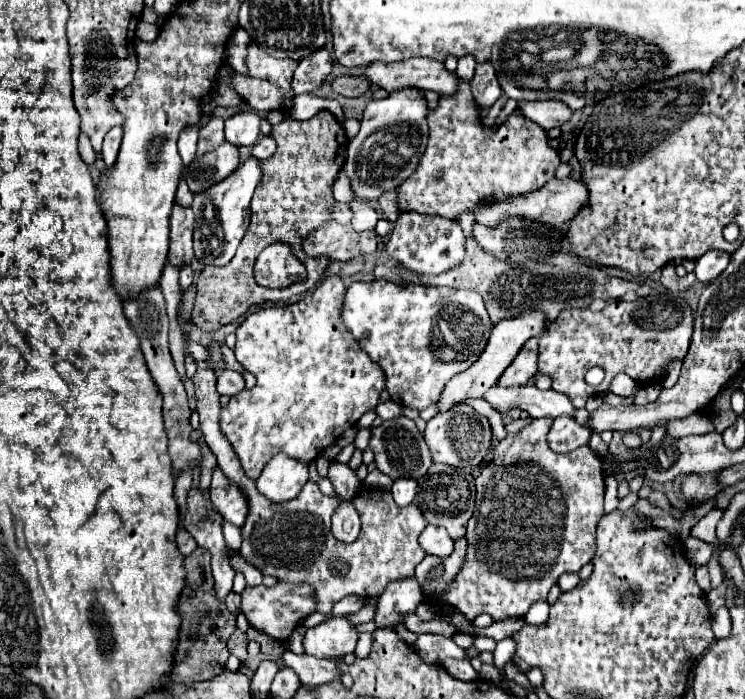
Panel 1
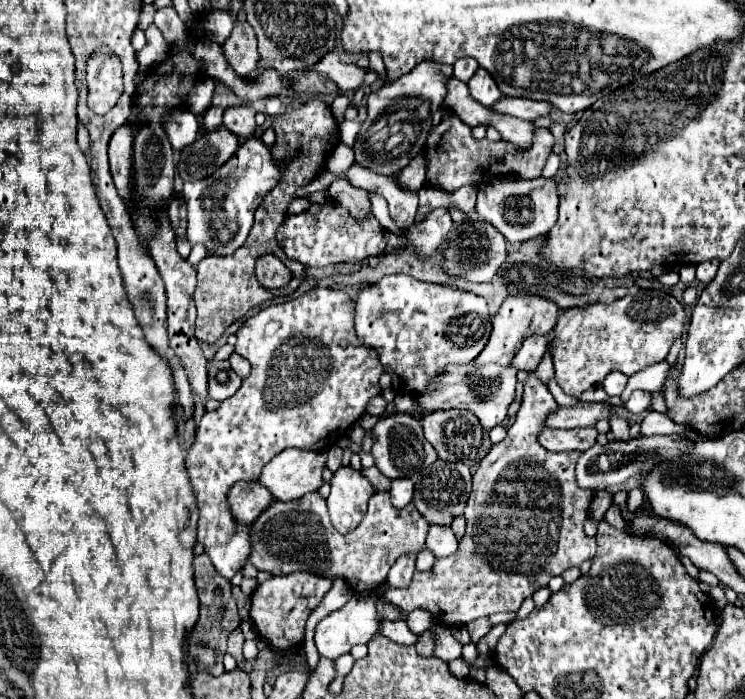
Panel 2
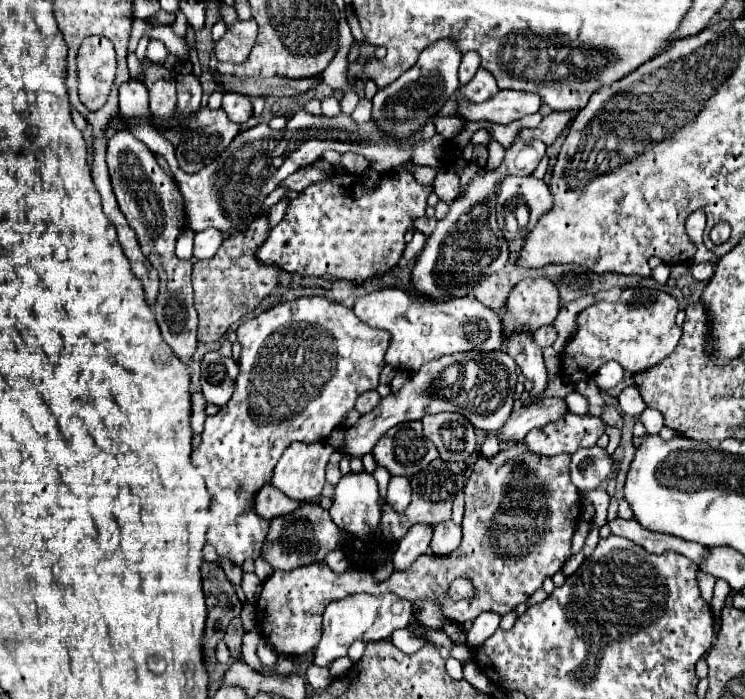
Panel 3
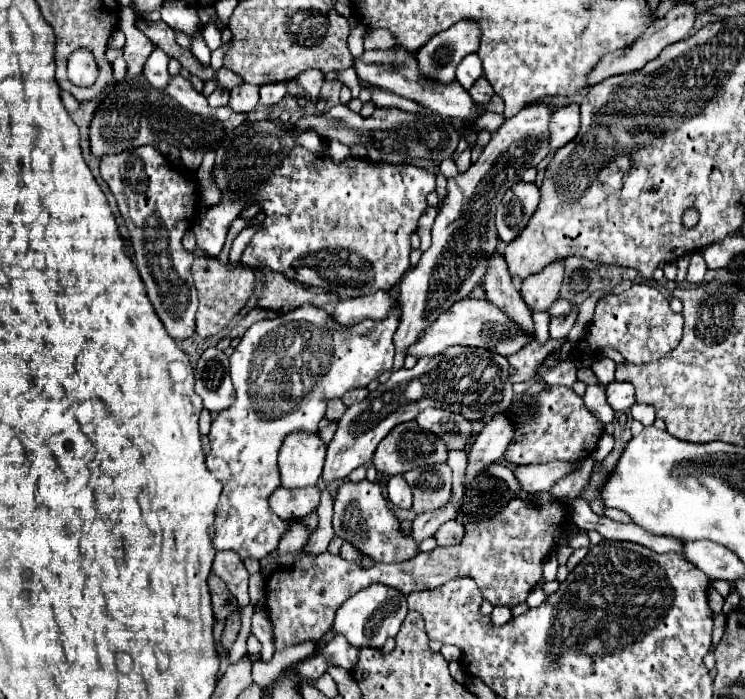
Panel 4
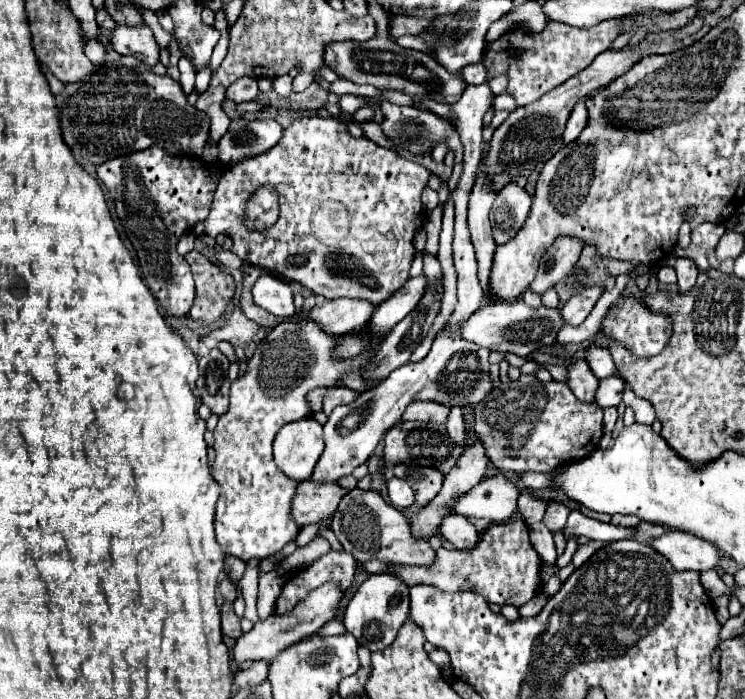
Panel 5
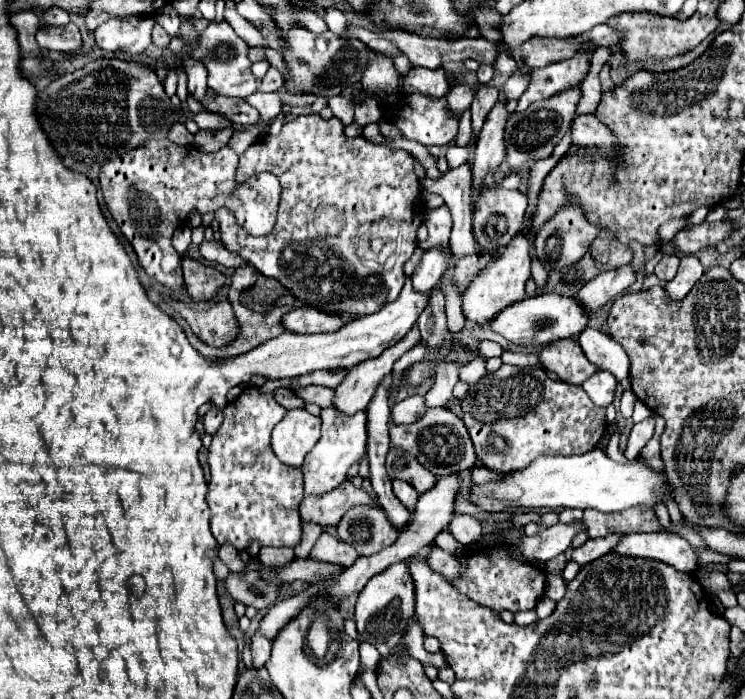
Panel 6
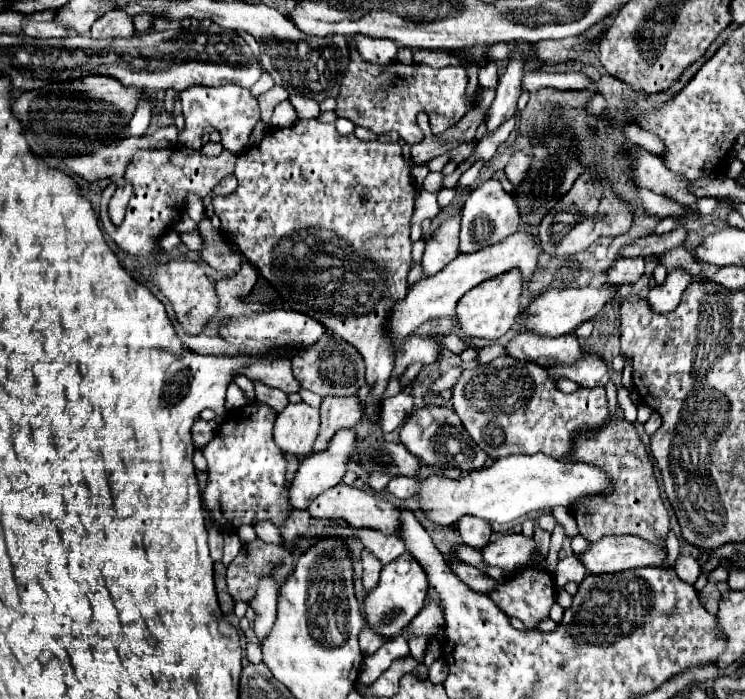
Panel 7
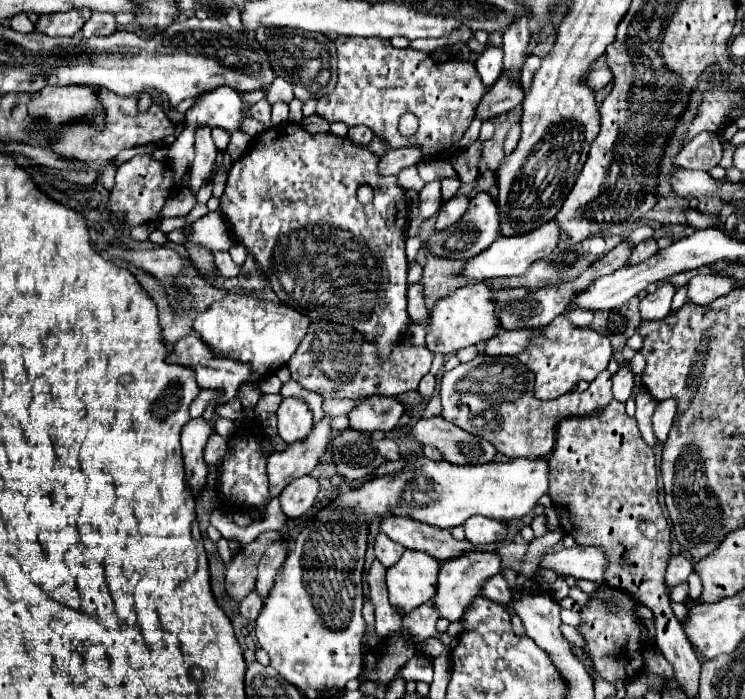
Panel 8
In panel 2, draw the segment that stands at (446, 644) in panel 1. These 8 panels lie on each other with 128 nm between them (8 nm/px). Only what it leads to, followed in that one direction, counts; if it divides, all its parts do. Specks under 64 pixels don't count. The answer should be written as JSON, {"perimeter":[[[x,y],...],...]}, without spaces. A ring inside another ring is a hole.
{"perimeter":[[[430,630],[419,635],[418,642],[416,642],[416,650],[418,650],[422,656],[432,656],[432,654],[434,654],[434,636],[432,636]]]}

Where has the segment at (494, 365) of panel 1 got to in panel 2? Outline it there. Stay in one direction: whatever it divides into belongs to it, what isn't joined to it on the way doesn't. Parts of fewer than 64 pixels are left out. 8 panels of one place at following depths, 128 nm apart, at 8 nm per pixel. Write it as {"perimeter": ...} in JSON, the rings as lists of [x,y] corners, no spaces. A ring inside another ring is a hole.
{"perimeter":[[[510,294],[498,314],[492,318],[492,334],[488,346],[482,350],[482,354],[476,358],[478,366],[484,366],[486,362],[496,362],[500,366],[510,366],[514,354],[522,346],[522,340],[534,334],[548,334],[550,328],[554,328],[558,320],[558,306],[542,296],[526,296],[526,294]]]}

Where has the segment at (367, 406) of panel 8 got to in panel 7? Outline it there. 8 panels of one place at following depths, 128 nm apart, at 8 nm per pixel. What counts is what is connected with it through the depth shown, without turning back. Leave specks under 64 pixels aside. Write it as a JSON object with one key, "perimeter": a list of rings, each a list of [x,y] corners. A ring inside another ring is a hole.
{"perimeter":[[[406,392],[396,394],[394,398],[386,398],[380,402],[380,412],[378,412],[378,426],[382,432],[394,432],[398,426],[404,424],[408,414],[412,412],[412,396]]]}

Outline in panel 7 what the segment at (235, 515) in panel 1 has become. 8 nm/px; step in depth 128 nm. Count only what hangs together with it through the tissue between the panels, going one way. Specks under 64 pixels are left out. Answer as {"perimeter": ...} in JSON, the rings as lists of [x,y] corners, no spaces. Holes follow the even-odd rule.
{"perimeter":[[[336,484],[334,488],[326,490],[322,496],[318,496],[308,512],[322,520],[322,522],[346,522],[354,528],[372,528],[378,532],[386,532],[386,534],[396,534],[398,536],[398,506],[394,504],[394,500],[390,500],[390,496],[384,494],[370,494],[352,486],[344,486],[344,484]]]}

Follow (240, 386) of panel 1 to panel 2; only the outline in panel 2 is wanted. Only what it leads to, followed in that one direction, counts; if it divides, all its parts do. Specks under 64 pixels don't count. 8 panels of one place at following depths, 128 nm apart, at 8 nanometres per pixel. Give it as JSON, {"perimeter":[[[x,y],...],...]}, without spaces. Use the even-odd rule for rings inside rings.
{"perimeter":[[[212,360],[208,364],[208,392],[212,400],[224,402],[240,388],[242,378],[230,368],[228,360]]]}

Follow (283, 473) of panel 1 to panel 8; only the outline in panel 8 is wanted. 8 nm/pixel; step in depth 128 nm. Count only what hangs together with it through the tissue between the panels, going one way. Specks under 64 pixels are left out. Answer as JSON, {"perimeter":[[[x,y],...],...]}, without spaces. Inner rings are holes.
{"perimeter":[[[284,398],[276,412],[278,436],[286,442],[304,440],[312,430],[312,410],[300,398]]]}

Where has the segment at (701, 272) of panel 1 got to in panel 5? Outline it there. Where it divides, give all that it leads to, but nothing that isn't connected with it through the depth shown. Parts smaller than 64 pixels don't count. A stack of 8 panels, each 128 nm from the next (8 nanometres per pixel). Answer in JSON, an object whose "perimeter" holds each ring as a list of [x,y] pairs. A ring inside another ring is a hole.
{"perimeter":[[[678,258],[676,264],[676,274],[678,274],[678,292],[688,292],[692,290],[694,282],[696,282],[696,276],[698,276],[698,266],[694,260],[688,260],[688,258]]]}

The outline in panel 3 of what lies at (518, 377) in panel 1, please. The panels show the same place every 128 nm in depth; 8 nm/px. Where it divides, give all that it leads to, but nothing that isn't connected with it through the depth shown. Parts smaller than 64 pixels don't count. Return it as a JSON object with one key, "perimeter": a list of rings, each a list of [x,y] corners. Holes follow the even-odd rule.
{"perimeter":[[[552,324],[542,326],[542,328],[538,328],[538,330],[534,332],[534,340],[536,340],[536,344],[538,344],[540,348],[552,346],[552,344],[556,342],[556,338],[558,338],[558,332],[556,332],[556,328],[554,328]]]}

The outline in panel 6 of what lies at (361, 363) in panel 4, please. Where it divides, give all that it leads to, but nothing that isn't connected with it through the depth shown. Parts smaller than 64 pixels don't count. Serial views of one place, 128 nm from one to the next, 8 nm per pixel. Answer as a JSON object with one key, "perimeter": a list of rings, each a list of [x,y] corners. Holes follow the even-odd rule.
{"perimeter":[[[430,248],[424,252],[418,268],[412,274],[412,284],[416,290],[426,292],[430,290],[434,284],[440,282],[442,274],[448,268],[448,260],[450,260],[452,252],[444,250],[444,248]],[[254,386],[226,406],[224,422],[208,448],[212,480],[206,502],[212,512],[210,530],[218,544],[230,542],[238,550],[246,550],[252,540],[260,540],[262,546],[296,546],[300,542],[302,522],[298,506],[304,498],[302,474],[270,454],[270,432],[284,414],[286,408],[272,394],[260,394]]]}

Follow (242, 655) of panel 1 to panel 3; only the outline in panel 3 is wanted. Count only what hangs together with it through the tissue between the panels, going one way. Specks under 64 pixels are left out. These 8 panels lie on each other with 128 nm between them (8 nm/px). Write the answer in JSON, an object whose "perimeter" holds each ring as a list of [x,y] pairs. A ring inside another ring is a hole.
{"perimeter":[[[234,618],[230,622],[230,628],[226,630],[226,636],[224,636],[224,642],[230,650],[230,656],[234,660],[240,658],[240,646],[242,646],[242,636],[244,636],[244,628],[242,628],[242,620],[240,618]]]}

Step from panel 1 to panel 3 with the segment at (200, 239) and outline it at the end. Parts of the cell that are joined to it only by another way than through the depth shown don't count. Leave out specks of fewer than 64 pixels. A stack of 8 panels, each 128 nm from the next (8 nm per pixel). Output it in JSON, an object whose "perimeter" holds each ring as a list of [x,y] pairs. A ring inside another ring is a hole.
{"perimeter":[[[128,80],[118,88],[120,98],[120,114],[122,118],[128,118],[130,132],[142,140],[154,154],[162,154],[172,170],[172,176],[186,200],[186,216],[188,224],[194,232],[202,232],[206,228],[218,228],[224,236],[232,236],[236,232],[242,232],[248,228],[248,224],[256,218],[262,202],[266,196],[278,188],[278,184],[290,176],[292,172],[310,166],[320,158],[324,150],[336,150],[340,154],[344,152],[356,152],[362,154],[370,162],[370,170],[376,172],[392,172],[400,166],[406,166],[408,162],[416,166],[442,166],[442,158],[446,156],[446,150],[450,142],[442,138],[440,134],[434,134],[432,140],[424,140],[422,132],[416,132],[416,136],[410,138],[394,138],[388,136],[380,126],[376,126],[374,120],[358,126],[350,114],[336,114],[336,116],[324,116],[324,114],[310,114],[302,108],[298,108],[288,120],[288,126],[284,130],[272,130],[268,124],[256,124],[252,128],[242,130],[234,142],[218,156],[214,162],[210,162],[200,172],[188,174],[182,172],[176,164],[176,154],[172,144],[160,136],[160,132],[150,122],[150,108],[148,108],[148,90],[144,84]]]}

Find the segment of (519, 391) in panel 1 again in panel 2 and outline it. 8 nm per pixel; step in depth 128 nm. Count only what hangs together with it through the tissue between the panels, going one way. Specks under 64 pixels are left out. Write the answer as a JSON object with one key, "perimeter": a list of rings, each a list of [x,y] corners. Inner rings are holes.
{"perimeter":[[[474,362],[470,364],[450,364],[446,372],[440,372],[430,380],[426,392],[418,394],[414,400],[418,404],[420,416],[426,416],[436,410],[468,410],[474,412],[474,416],[480,420],[484,432],[498,426],[508,412],[508,406],[512,404],[516,394],[516,372],[514,366],[498,366],[498,364],[486,364],[484,368],[474,368]]]}

